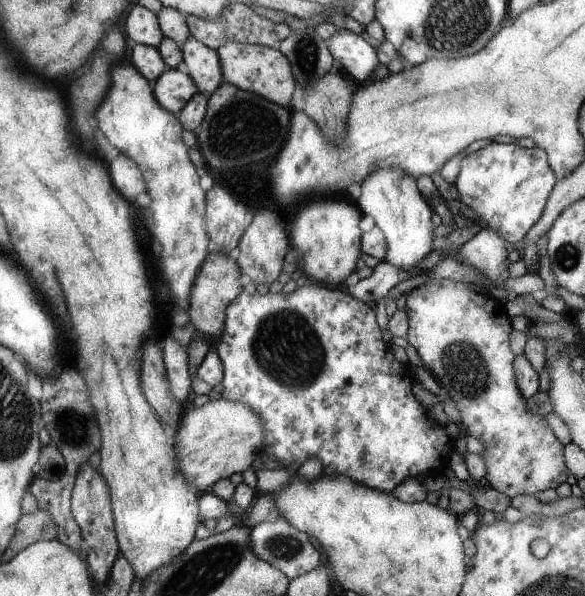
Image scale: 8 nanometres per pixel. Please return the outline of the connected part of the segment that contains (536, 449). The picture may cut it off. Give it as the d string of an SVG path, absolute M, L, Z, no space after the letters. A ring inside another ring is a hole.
M430 277L425 283L414 287L411 291L404 294L406 296L406 312L409 320L409 327L406 338L408 342L415 347L419 357L421 357L424 363L424 368L432 373L440 387L445 388L447 393L451 396L455 405L462 413L461 425L465 434L473 435L479 439L485 446L485 450L482 452L484 460L487 466L487 483L488 485L504 493L507 497L515 497L519 494L531 494L542 492L545 490L556 490L561 483L567 481L567 466L563 463L563 445L555 439L553 431L547 427L545 423L545 417L533 415L527 411L525 404L526 399L523 399L522 391L518 388L517 374L513 371L513 353L511 353L511 347L509 347L509 333L511 333L511 321L505 319L505 317L499 317L499 315L507 315L505 313L505 307L503 302L497 301L493 296L489 295L486 291L484 294L477 292L469 284L465 282L458 282L447 278L433 278Z

